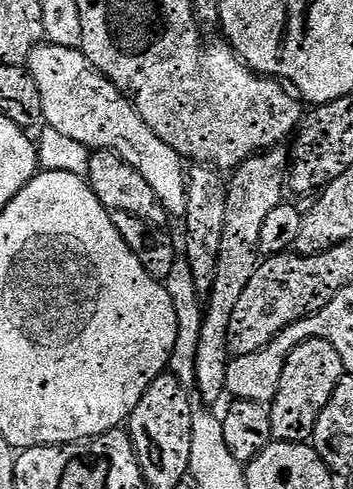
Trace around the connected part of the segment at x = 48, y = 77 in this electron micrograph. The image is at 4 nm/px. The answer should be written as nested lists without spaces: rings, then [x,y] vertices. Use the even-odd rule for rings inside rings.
[[[42,42],[29,52],[27,61],[27,71],[35,78],[35,86],[39,86],[39,94],[43,102],[41,115],[44,123],[53,127],[63,134],[65,138],[73,138],[76,142],[82,143],[90,150],[108,150],[116,156],[121,156],[139,174],[143,174],[143,179],[147,181],[147,186],[155,194],[157,202],[165,208],[170,217],[181,218],[185,215],[187,206],[187,164],[182,156],[163,138],[159,138],[143,122],[143,118],[138,114],[137,109],[133,106],[133,101],[128,95],[112,84],[112,82],[90,62],[80,48],[68,48],[67,46],[55,46],[48,42]]]

